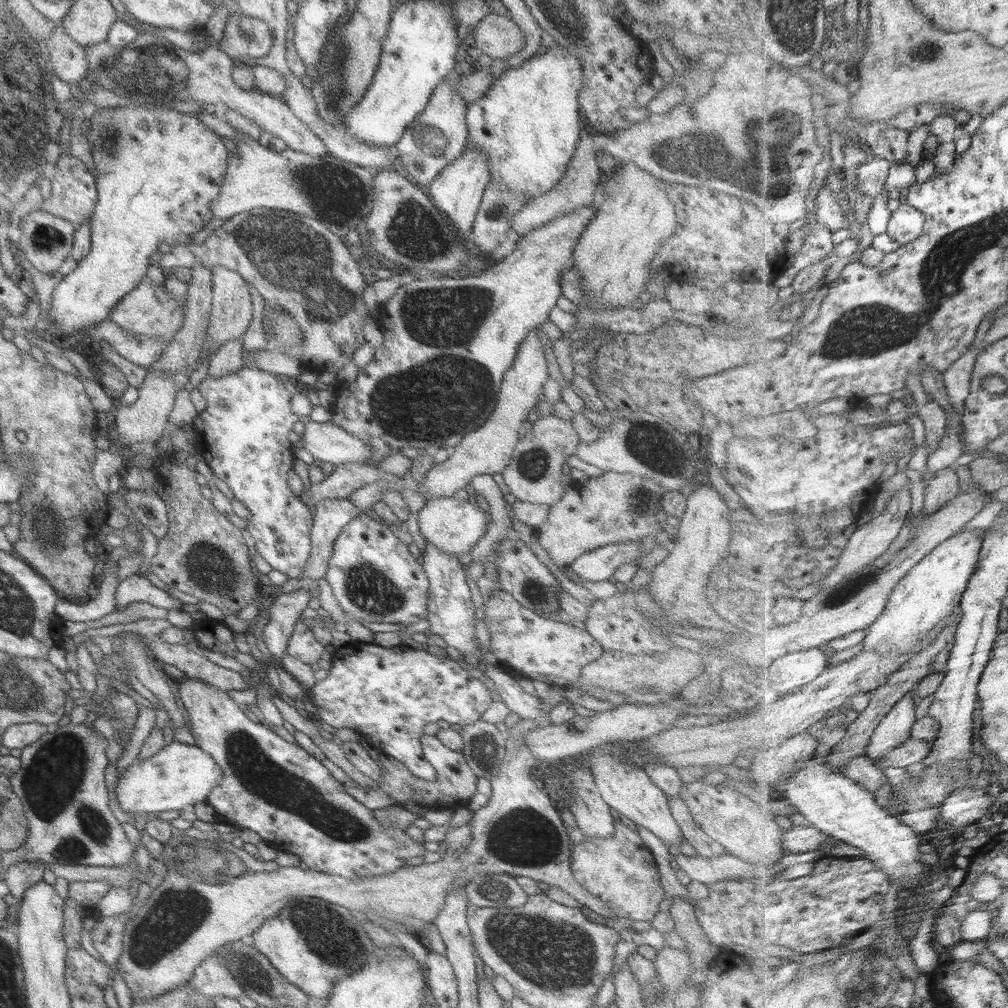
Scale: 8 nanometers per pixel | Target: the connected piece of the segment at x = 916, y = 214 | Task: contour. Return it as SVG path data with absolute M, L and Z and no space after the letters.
M901 204L892 214L888 236L899 246L911 243L924 234L926 216L910 204Z

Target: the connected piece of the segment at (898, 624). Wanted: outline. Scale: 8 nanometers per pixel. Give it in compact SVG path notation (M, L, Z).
M973 529L952 536L915 566L909 576L899 582L879 620L869 627L862 651L875 651L881 655L899 651L905 655L913 651L927 633L947 621L960 608L963 594L977 570L985 534L985 529Z

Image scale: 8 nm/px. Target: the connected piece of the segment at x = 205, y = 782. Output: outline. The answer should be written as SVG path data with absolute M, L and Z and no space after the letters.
M171 741L153 756L132 763L121 775L115 786L115 796L123 812L149 814L165 810L181 810L195 802L206 800L212 788L222 779L221 769L205 751L195 745Z

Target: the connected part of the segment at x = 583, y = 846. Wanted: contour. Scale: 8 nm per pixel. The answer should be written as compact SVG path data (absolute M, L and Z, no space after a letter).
M617 818L613 826L614 831L607 838L584 836L581 843L571 846L571 875L579 886L601 900L614 916L649 923L653 915L657 914L657 904L665 897L659 883L658 868L653 855L637 833L633 833Z

